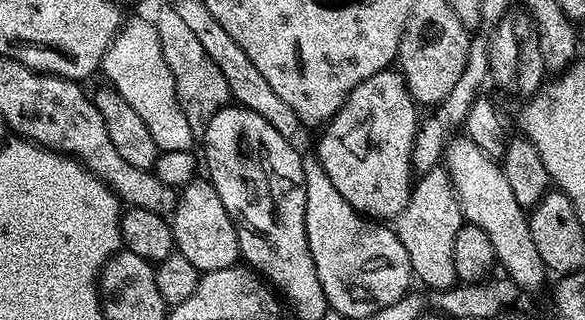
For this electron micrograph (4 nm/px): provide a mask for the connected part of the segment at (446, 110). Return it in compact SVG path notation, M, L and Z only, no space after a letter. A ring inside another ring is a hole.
M475 34L470 41L470 52L468 53L468 61L464 61L464 73L460 73L460 78L456 81L456 86L448 93L448 97L444 97L444 101L437 104L433 108L430 115L421 120L418 124L418 132L414 138L414 145L412 147L412 161L410 162L411 168L418 175L428 173L434 167L439 166L443 162L446 154L446 144L450 142L454 131L465 124L468 117L468 109L472 109L472 101L476 101L480 97L478 91L482 87L482 82L489 80L490 67L489 67L489 51L490 51L490 35Z

